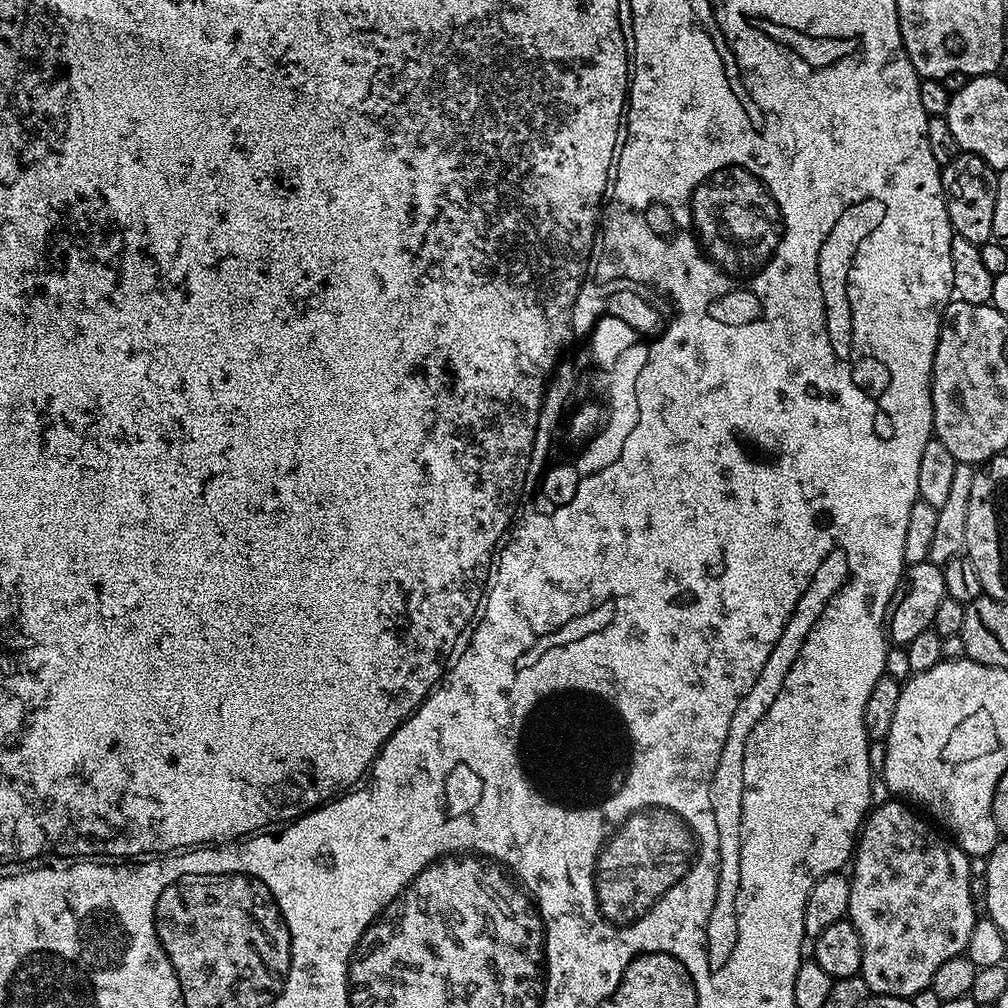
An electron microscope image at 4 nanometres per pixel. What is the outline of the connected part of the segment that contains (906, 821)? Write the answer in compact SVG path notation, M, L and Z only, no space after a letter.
M890 798L884 804L875 805L869 811L858 833L858 843L854 849L854 859L850 864L850 869L852 868L852 872L850 871L852 885L850 886L850 906L848 907L846 919L854 926L854 930L858 930L858 938L862 938L862 966L860 967L860 975L863 976L873 993L882 996L903 996L910 998L914 994L918 994L923 988L929 987L934 978L934 973L938 971L938 966L942 966L942 962L947 962L948 959L959 956L965 951L967 942L970 941L971 931L974 930L978 919L978 913L976 913L977 901L971 892L974 870L968 865L971 864L970 857L962 851L959 844L953 842L947 835L937 831L927 819L924 819L925 821L919 820L915 814L917 815L907 803L901 802L896 798Z

